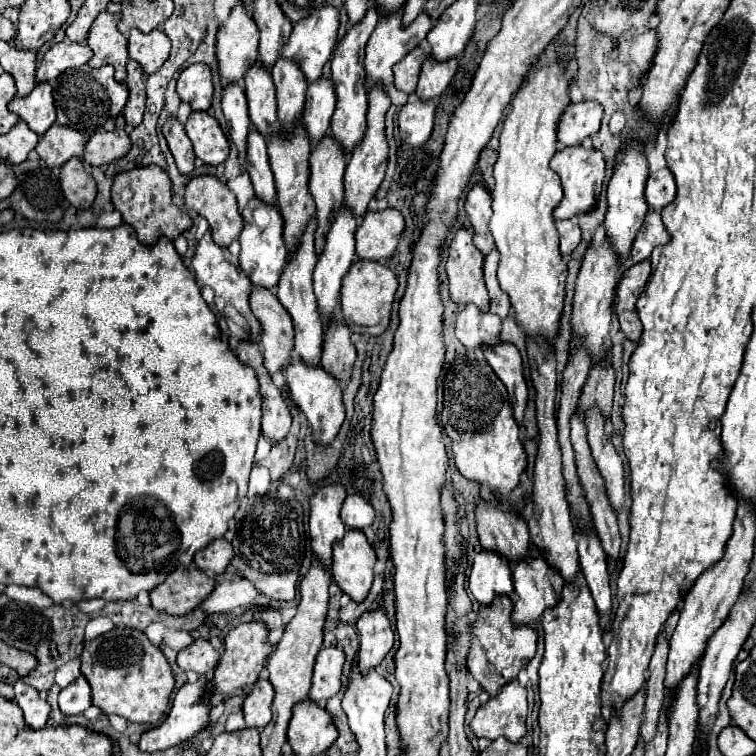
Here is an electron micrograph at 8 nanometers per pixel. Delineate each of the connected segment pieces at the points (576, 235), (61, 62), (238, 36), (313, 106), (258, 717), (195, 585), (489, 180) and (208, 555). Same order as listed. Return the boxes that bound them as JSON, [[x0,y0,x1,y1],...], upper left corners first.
[[557,219,581,255],[37,43,91,81],[217,3,259,85],[303,77,335,143],[243,679,273,729],[151,571,215,615],[479,149,497,191],[195,539,233,575]]

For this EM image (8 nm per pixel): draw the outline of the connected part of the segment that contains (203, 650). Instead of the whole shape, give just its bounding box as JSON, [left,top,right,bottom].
[177,639,219,675]

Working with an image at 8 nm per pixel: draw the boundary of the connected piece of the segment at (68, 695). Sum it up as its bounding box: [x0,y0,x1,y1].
[59,677,91,715]

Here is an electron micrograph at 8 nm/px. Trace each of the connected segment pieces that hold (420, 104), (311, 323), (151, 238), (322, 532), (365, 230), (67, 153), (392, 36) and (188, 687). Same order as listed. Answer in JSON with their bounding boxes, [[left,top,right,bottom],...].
[[399,93,435,147],[277,217,325,367],[111,165,193,245],[309,485,347,569],[355,209,405,259],[37,123,85,167],[365,11,433,91],[139,683,211,751]]

